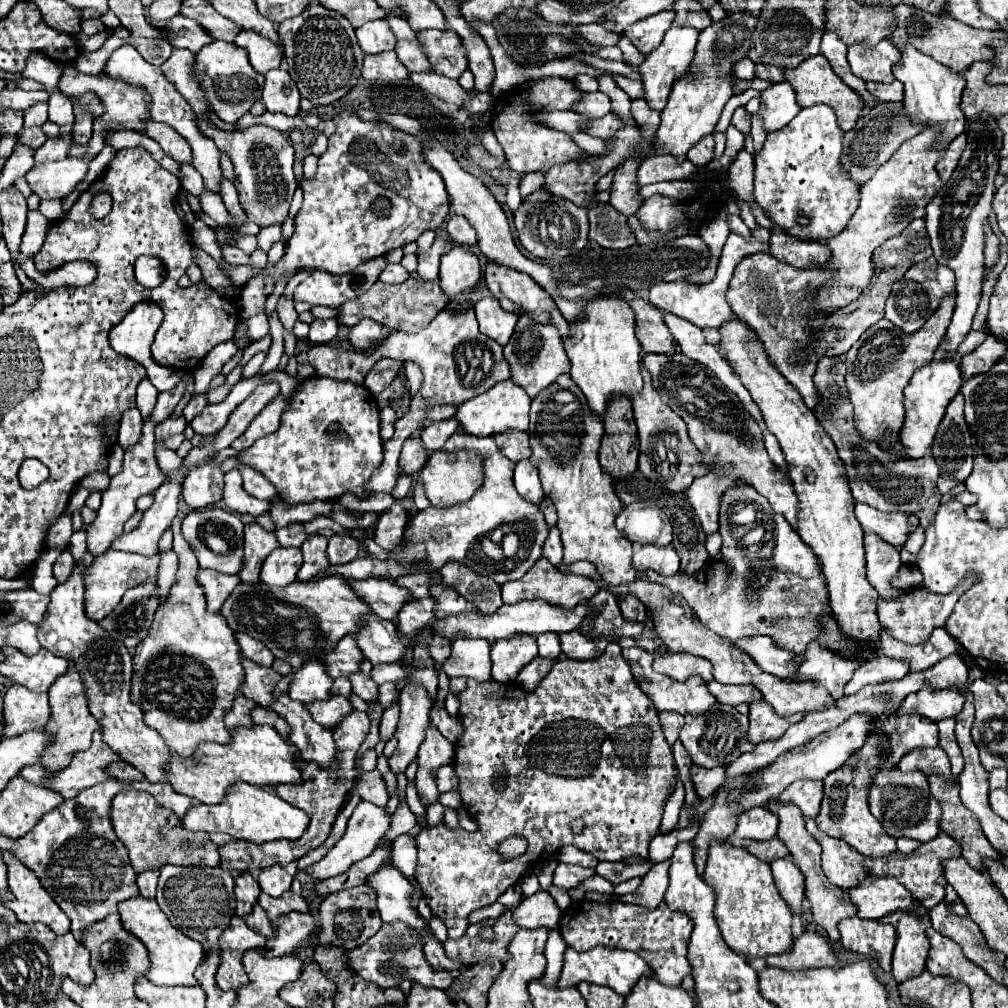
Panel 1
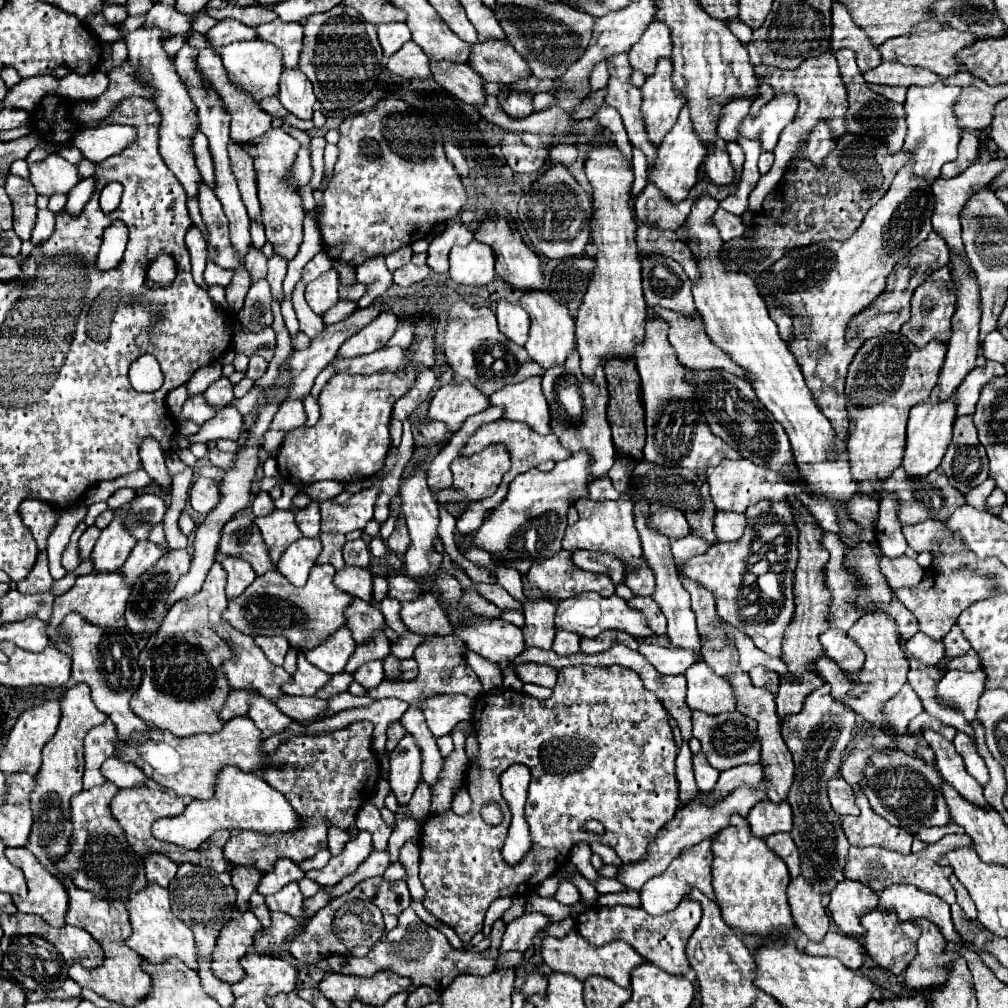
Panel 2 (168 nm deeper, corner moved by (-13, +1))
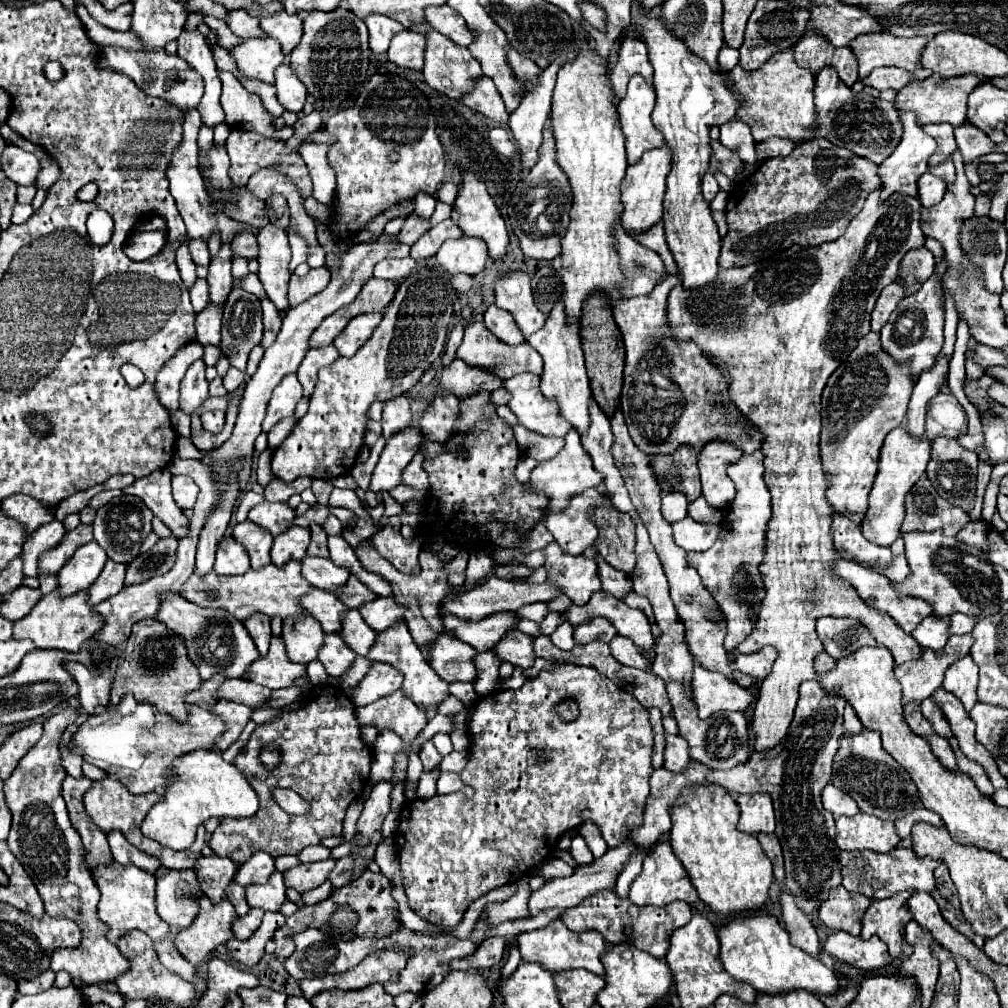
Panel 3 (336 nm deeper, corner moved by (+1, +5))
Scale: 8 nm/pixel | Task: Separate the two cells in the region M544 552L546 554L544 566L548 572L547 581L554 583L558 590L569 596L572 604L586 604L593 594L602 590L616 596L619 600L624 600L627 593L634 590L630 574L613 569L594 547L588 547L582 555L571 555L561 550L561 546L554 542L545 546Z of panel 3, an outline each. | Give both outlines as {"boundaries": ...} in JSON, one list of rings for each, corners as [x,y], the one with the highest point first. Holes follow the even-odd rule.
{"boundaries":[[[[557,542],[545,546],[544,552],[547,581],[569,596],[572,604],[586,604],[593,594],[602,591],[595,559],[585,558],[583,554],[571,555],[561,550]]],[[[588,547],[582,554],[585,558],[593,558],[596,560],[603,591],[609,592],[609,595],[616,596],[619,600],[624,600],[625,597],[627,597],[627,593],[634,590],[630,574],[613,569],[609,563],[606,563],[604,559],[601,558],[596,548]]]]}

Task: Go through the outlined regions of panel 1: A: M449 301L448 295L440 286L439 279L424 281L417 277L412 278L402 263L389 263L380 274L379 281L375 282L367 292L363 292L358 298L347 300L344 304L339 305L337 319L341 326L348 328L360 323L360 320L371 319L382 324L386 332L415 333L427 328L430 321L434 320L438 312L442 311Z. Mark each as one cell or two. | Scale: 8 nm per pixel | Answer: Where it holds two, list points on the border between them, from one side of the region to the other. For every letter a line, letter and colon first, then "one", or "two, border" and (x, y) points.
A: two, border (409, 277), (395, 283), (379, 281)

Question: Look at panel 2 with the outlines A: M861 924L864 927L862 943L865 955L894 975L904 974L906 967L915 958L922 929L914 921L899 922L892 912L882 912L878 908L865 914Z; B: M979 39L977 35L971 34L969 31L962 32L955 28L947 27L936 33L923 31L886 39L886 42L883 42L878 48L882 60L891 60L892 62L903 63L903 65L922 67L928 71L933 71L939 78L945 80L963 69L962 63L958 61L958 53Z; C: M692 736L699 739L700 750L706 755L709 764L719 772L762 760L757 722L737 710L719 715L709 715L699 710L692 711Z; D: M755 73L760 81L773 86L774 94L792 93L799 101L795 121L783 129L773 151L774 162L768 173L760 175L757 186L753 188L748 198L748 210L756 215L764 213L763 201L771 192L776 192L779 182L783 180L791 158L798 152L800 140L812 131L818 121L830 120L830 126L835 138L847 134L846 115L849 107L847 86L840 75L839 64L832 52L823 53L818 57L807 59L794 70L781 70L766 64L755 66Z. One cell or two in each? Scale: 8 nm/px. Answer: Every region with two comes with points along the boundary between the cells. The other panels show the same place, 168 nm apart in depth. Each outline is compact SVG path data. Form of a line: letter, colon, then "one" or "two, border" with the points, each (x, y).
A: one
B: one
C: one
D: one

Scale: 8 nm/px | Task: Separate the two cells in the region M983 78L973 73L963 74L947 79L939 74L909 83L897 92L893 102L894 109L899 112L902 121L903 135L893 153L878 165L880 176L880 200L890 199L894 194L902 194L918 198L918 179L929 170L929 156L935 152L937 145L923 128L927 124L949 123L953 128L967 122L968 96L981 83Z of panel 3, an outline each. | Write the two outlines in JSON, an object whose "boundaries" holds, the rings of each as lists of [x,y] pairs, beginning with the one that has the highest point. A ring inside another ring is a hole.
{"boundaries":[[[[973,73],[947,79],[939,74],[933,74],[929,78],[909,83],[908,86],[903,87],[892,101],[893,106],[898,112],[913,112],[917,123],[922,127],[927,124],[949,123],[953,128],[960,128],[960,125],[967,122],[968,96],[982,79],[981,76]]],[[[899,112],[902,121],[903,135],[900,143],[894,148],[893,153],[878,165],[878,176],[880,176],[880,200],[890,199],[894,194],[902,194],[918,198],[918,179],[929,170],[929,156],[935,152],[937,145],[925,133],[922,125],[917,123],[916,115],[913,112]]]]}

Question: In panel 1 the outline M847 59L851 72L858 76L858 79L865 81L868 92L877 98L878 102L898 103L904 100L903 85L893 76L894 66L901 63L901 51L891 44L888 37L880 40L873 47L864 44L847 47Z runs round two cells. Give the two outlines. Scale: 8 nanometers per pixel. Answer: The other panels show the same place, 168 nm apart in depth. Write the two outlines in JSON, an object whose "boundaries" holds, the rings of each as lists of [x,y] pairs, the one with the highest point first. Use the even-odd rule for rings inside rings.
{"boundaries":[[[[888,37],[873,47],[858,44],[847,47],[848,65],[858,79],[872,83],[894,82],[893,68],[901,63],[901,51],[891,44]]],[[[894,80],[890,84],[865,82],[871,96],[877,98],[878,102],[898,103],[904,100],[904,88],[902,83]]]]}

